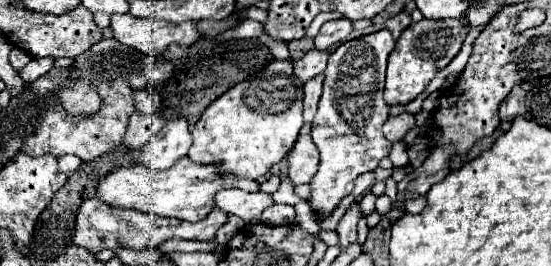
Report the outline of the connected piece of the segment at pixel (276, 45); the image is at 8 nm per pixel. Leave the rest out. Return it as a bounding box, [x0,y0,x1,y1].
[259,34,291,60]

